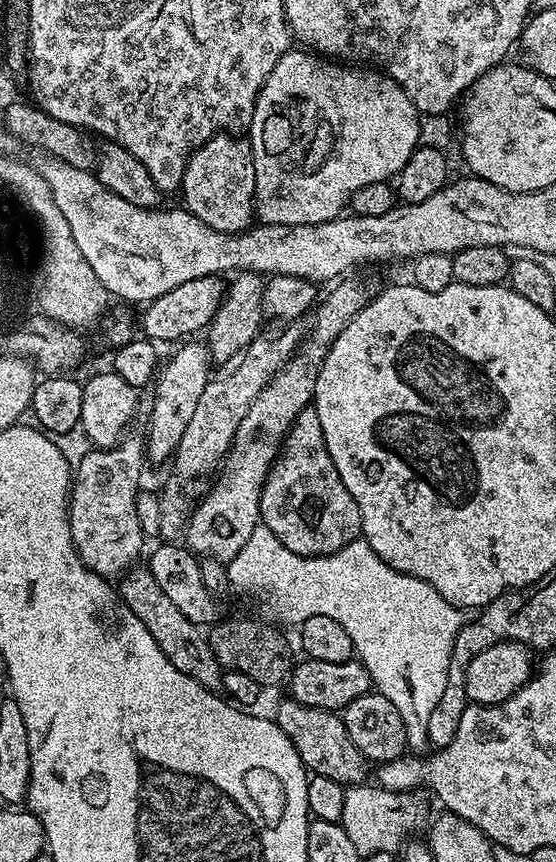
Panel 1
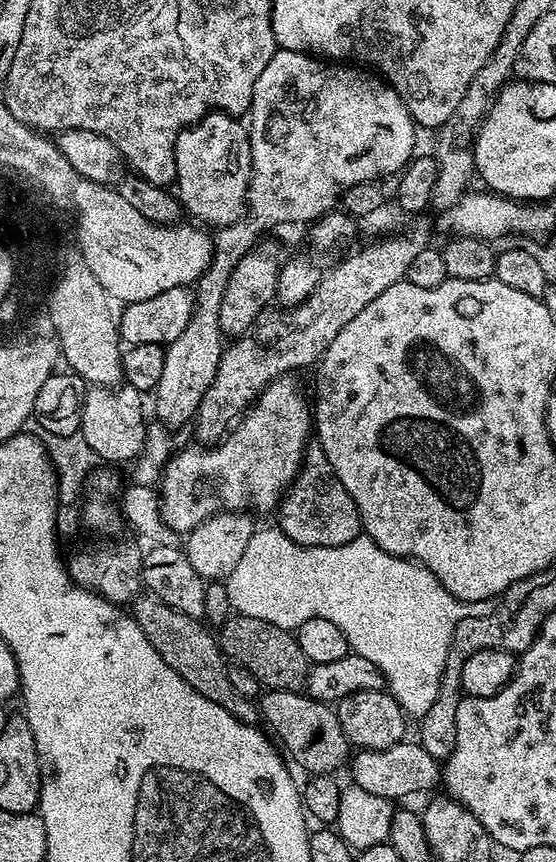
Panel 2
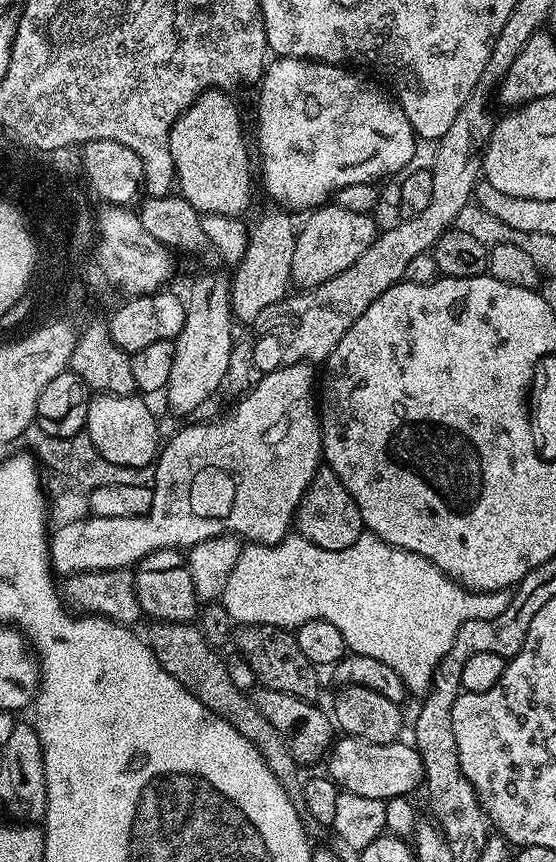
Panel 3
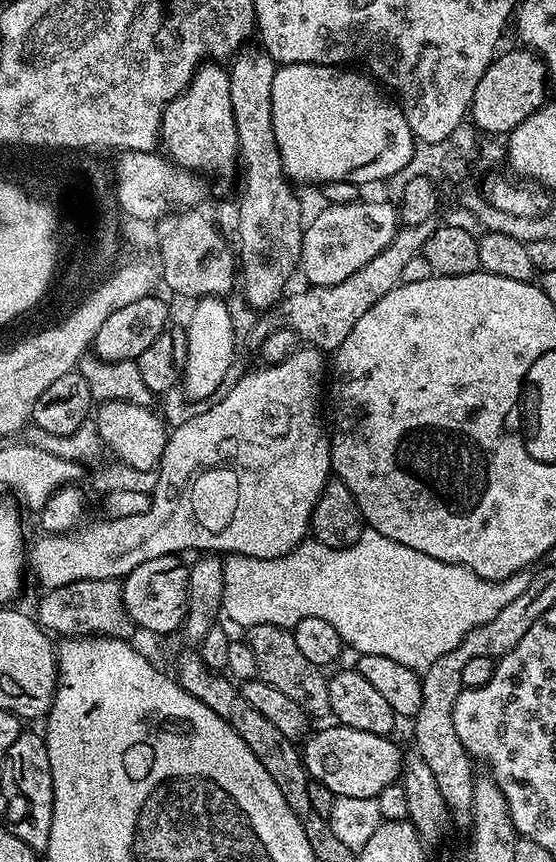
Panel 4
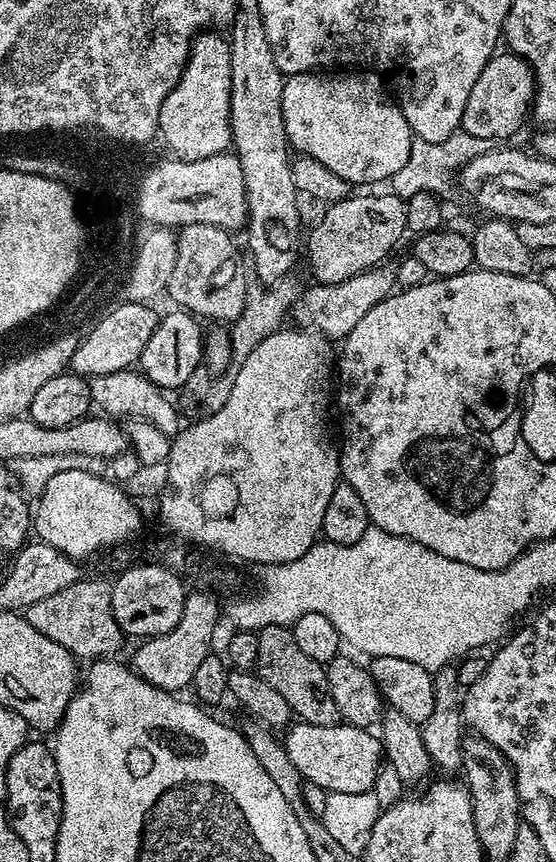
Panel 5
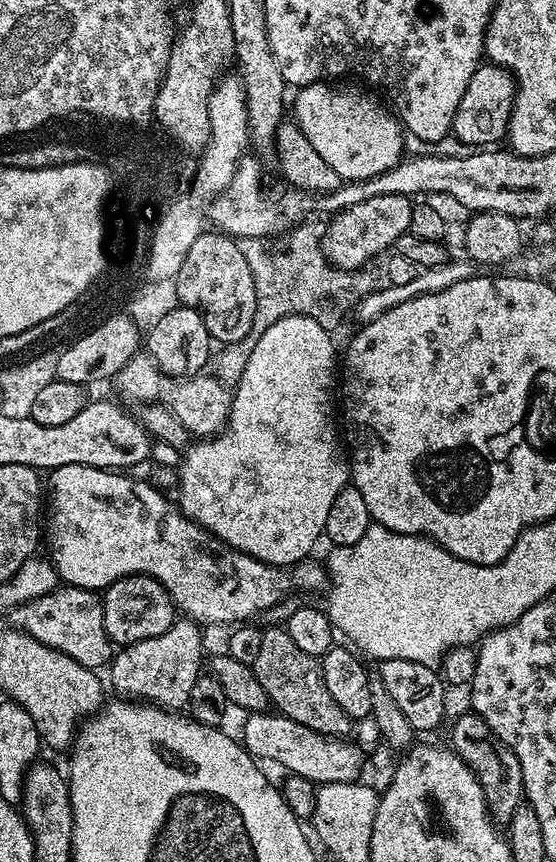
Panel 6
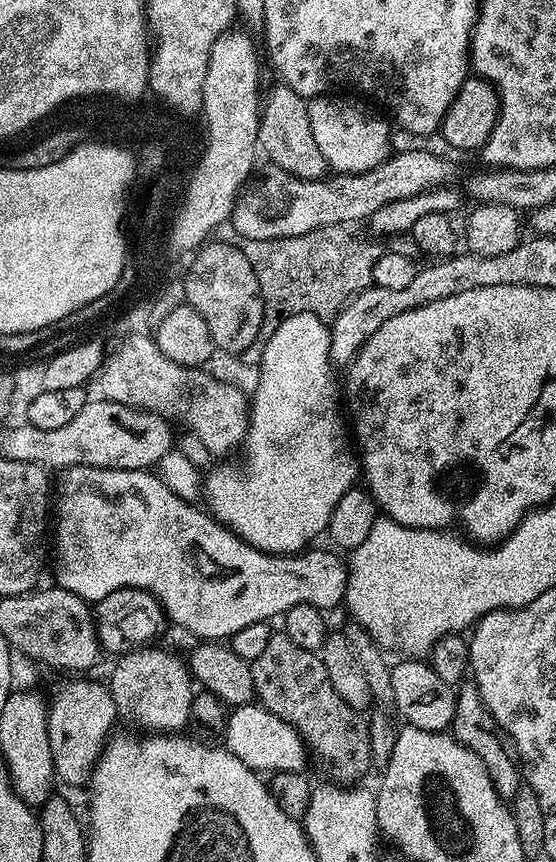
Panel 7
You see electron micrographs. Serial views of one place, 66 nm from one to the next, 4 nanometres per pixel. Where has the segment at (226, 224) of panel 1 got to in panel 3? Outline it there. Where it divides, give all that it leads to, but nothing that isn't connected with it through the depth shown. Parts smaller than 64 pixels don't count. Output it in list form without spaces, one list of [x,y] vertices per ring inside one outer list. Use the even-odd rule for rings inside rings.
[[[210,88],[180,115],[170,130],[170,158],[176,167],[179,195],[194,210],[210,216],[243,217],[252,200],[252,184],[244,168],[232,168],[232,143],[244,136],[240,112],[227,91]],[[208,140],[208,144],[196,144]]]

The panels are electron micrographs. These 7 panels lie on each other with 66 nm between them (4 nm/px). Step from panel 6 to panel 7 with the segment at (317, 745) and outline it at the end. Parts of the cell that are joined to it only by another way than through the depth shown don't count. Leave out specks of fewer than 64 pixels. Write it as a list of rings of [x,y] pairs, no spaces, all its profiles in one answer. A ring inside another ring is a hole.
[[[256,702],[233,707],[227,713],[222,740],[228,751],[261,774],[304,772],[310,761],[308,746],[298,729]]]

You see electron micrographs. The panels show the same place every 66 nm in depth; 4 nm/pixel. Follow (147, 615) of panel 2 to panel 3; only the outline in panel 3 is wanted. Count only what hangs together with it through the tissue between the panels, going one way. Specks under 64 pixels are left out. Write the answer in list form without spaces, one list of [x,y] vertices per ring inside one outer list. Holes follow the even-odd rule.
[[[152,622],[149,625],[146,640],[161,666],[174,678],[178,678],[178,682],[182,682],[182,686],[186,686],[186,690],[190,690],[190,694],[194,694],[194,698],[202,702],[202,706],[218,714],[218,718],[230,722],[230,726],[234,726],[234,730],[238,730],[242,738],[246,738],[260,751],[266,766],[270,766],[282,790],[286,790],[286,794],[291,798],[292,805],[300,815],[300,821],[304,823],[309,837],[316,838],[316,835],[322,832],[322,826],[306,806],[305,777],[300,776],[301,764],[294,758],[294,754],[290,754],[290,746],[286,746],[282,734],[278,734],[278,730],[274,730],[274,725],[265,718],[262,710],[254,706],[251,695],[234,686],[225,657],[218,654],[217,649],[210,646],[210,642],[206,642],[206,638],[195,623]]]

